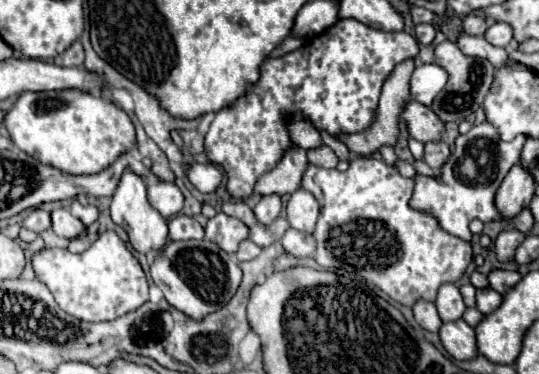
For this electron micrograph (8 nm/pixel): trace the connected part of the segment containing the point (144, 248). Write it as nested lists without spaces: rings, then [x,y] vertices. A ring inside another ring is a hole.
[[[126,170],[122,174],[120,184],[112,196],[110,214],[112,214],[114,224],[118,224],[128,234],[132,248],[140,254],[146,254],[146,256],[160,254],[166,248],[166,244],[170,242],[166,220],[146,200],[146,182],[140,176],[136,176],[132,170]]]

